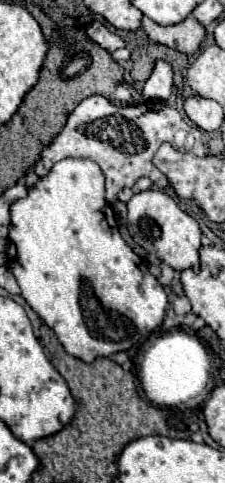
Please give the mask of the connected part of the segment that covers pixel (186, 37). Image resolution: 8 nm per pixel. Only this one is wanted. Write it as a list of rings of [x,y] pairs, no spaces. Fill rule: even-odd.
[[[188,16],[184,22],[174,24],[174,26],[160,26],[152,22],[150,18],[142,20],[142,28],[150,36],[152,42],[164,44],[168,48],[174,48],[182,54],[194,54],[202,40],[206,40],[206,28],[194,20],[194,16]]]

